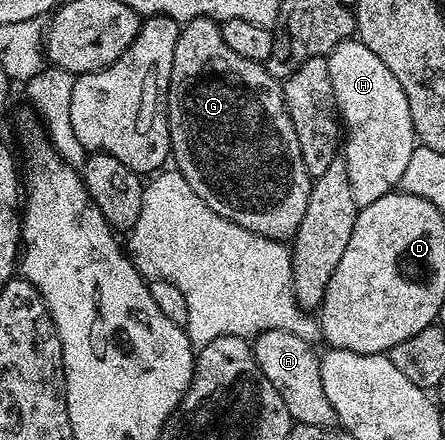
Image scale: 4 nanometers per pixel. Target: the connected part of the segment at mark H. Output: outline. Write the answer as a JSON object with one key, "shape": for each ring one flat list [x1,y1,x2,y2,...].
{"shape":[[360,39,344,40,328,57,331,83,337,99,340,123,343,125,343,155,347,162,347,178,351,178,351,194,355,194,358,206,379,202,388,192,394,191,403,178,403,169,411,159,415,147,411,110,407,106,407,94,399,86,399,78,379,62,371,50]]}

